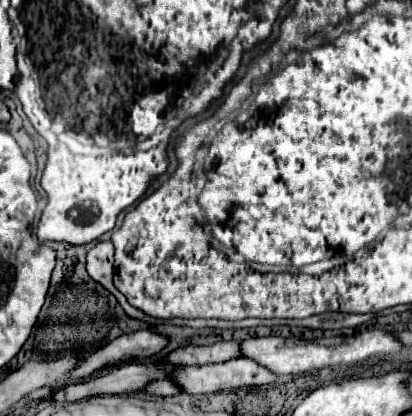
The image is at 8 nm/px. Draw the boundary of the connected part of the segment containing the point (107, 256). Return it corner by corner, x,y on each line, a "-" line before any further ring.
97,242
87,254
87,272
95,282
107,288
117,298
117,302
123,302
125,296
113,286
113,254
115,248
111,242

